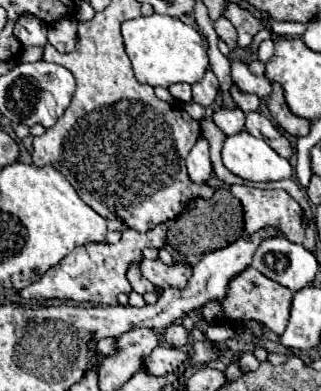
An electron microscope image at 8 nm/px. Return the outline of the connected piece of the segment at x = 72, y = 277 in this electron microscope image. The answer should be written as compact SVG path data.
M159 224L151 228L149 232L137 232L131 228L123 230L123 236L117 244L107 242L89 242L83 246L77 246L65 260L61 260L57 266L49 268L37 282L29 284L19 292L21 298L27 300L73 300L73 302L91 302L91 304L117 304L117 296L121 292L129 294L133 288L125 278L127 266L131 262L141 262L141 250L147 246L161 248L165 244L165 232L167 226Z

